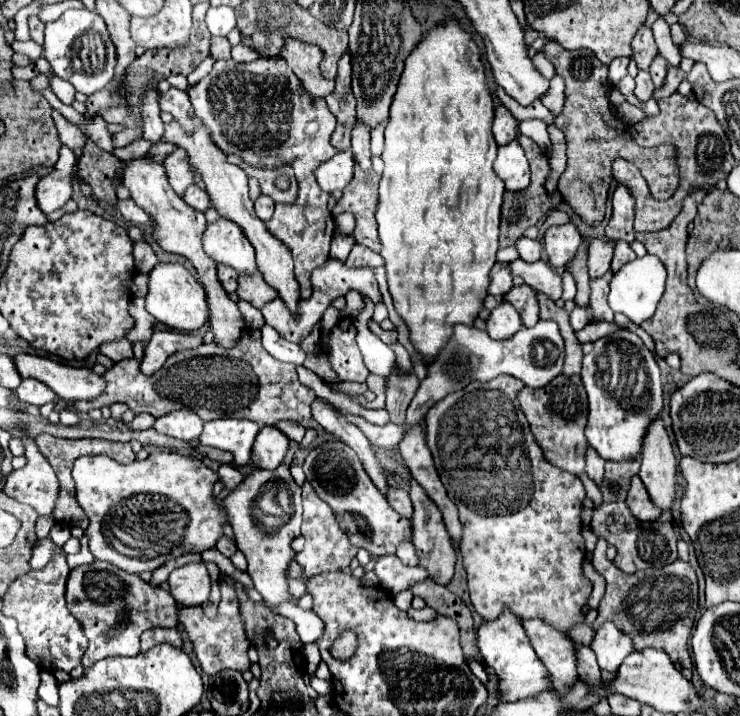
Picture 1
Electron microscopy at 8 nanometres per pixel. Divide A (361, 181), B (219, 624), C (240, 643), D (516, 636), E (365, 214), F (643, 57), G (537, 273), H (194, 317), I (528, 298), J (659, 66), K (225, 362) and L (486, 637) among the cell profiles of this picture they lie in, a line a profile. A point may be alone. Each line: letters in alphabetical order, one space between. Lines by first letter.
A E
B C
D L
F
G
H
I
J
K

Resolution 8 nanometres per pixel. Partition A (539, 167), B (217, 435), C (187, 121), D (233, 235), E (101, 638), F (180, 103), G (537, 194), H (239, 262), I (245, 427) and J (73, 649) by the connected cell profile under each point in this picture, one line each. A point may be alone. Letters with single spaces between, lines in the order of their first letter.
A G
B I
C F
D H
E
J

